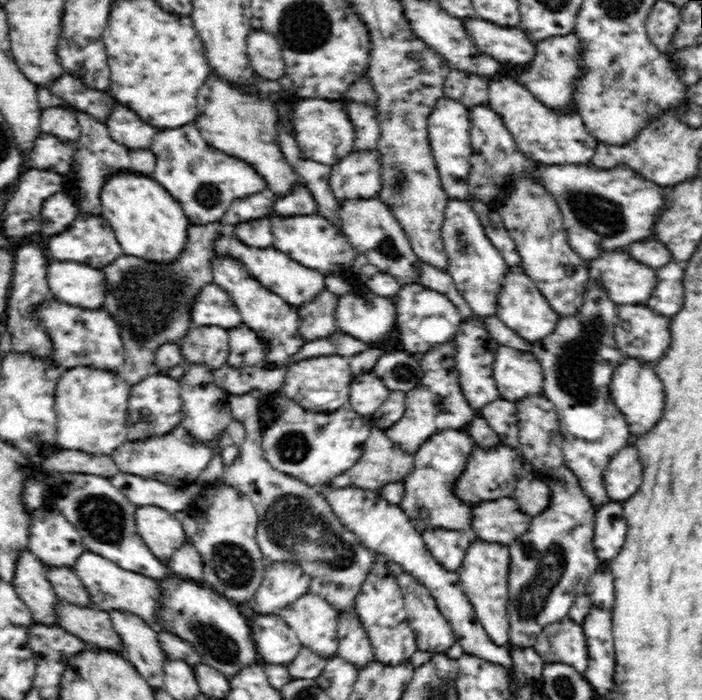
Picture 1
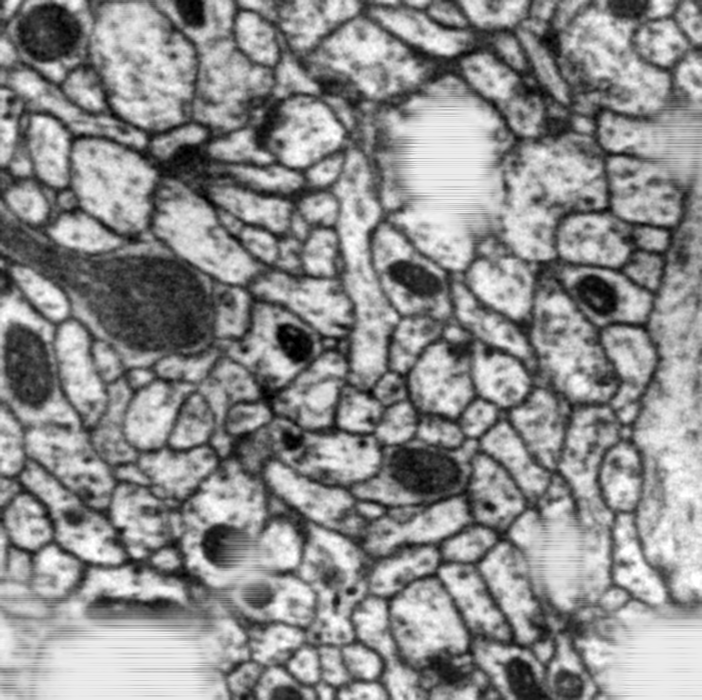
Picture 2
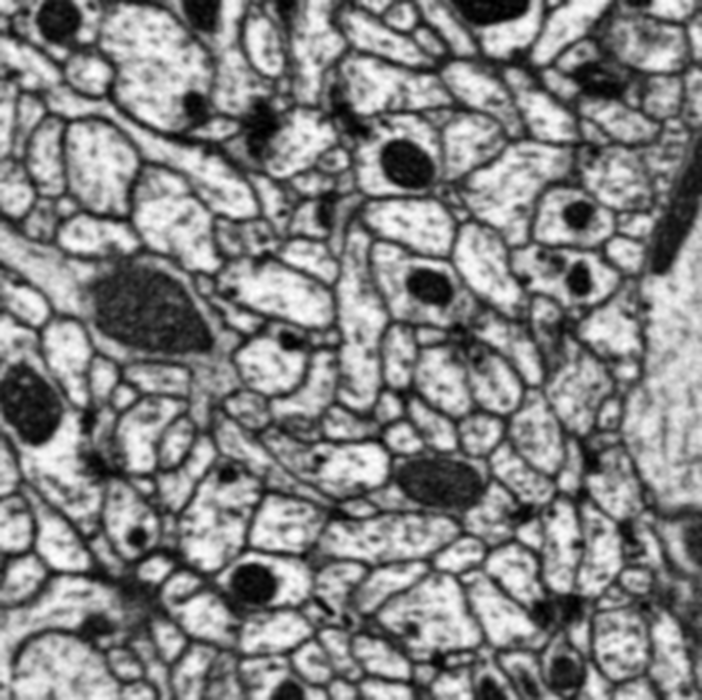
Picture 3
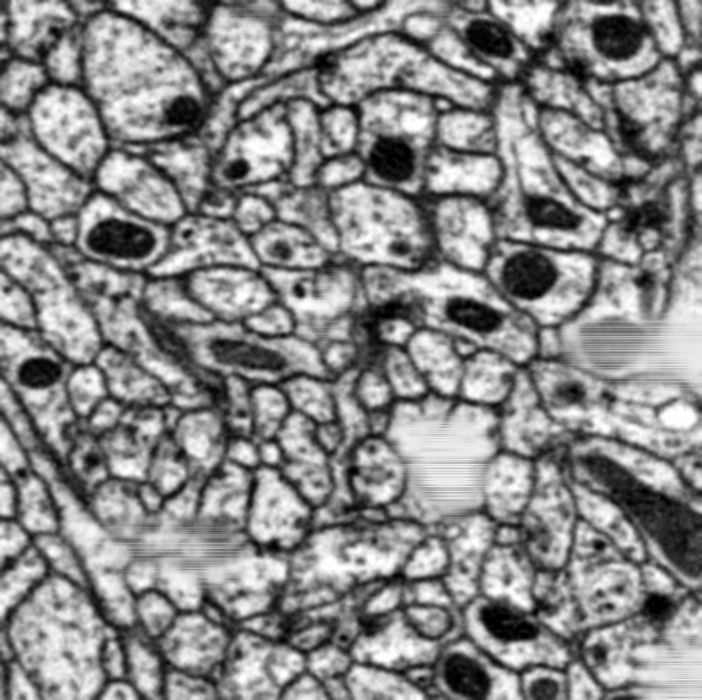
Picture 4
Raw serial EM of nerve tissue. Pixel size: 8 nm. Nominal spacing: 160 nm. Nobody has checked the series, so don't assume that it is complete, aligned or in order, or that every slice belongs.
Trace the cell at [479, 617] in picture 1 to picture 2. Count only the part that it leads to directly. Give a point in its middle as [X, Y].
[504, 569]

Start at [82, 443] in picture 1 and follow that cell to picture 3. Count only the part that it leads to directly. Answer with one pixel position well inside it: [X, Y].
[67, 349]

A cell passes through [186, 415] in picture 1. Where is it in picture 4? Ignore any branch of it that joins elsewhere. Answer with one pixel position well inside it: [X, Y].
[169, 469]

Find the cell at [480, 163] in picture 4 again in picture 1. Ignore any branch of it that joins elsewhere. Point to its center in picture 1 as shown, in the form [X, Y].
[600, 209]

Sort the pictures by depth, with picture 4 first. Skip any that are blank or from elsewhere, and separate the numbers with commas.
4, 3, 2, 1

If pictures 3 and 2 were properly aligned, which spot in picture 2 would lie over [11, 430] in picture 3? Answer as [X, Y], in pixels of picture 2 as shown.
[10, 419]

